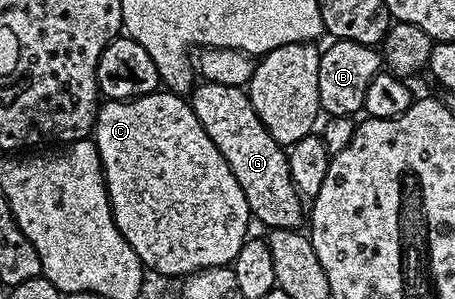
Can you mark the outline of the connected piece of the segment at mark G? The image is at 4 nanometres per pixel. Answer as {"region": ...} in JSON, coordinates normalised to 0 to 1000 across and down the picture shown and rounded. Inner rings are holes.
{"region":[[[440,274],[418,311],[418,344],[435,408],[444,408],[444,435],[462,448],[462,475],[479,488],[505,569],[514,569],[514,595],[523,595],[523,622],[532,622],[532,649],[541,649],[547,712],[560,732],[565,722],[589,769],[657,766],[659,746],[673,736],[673,682],[642,619],[633,508],[626,485],[593,462],[585,421],[576,421],[567,381],[558,381],[543,304],[523,288]]]}

